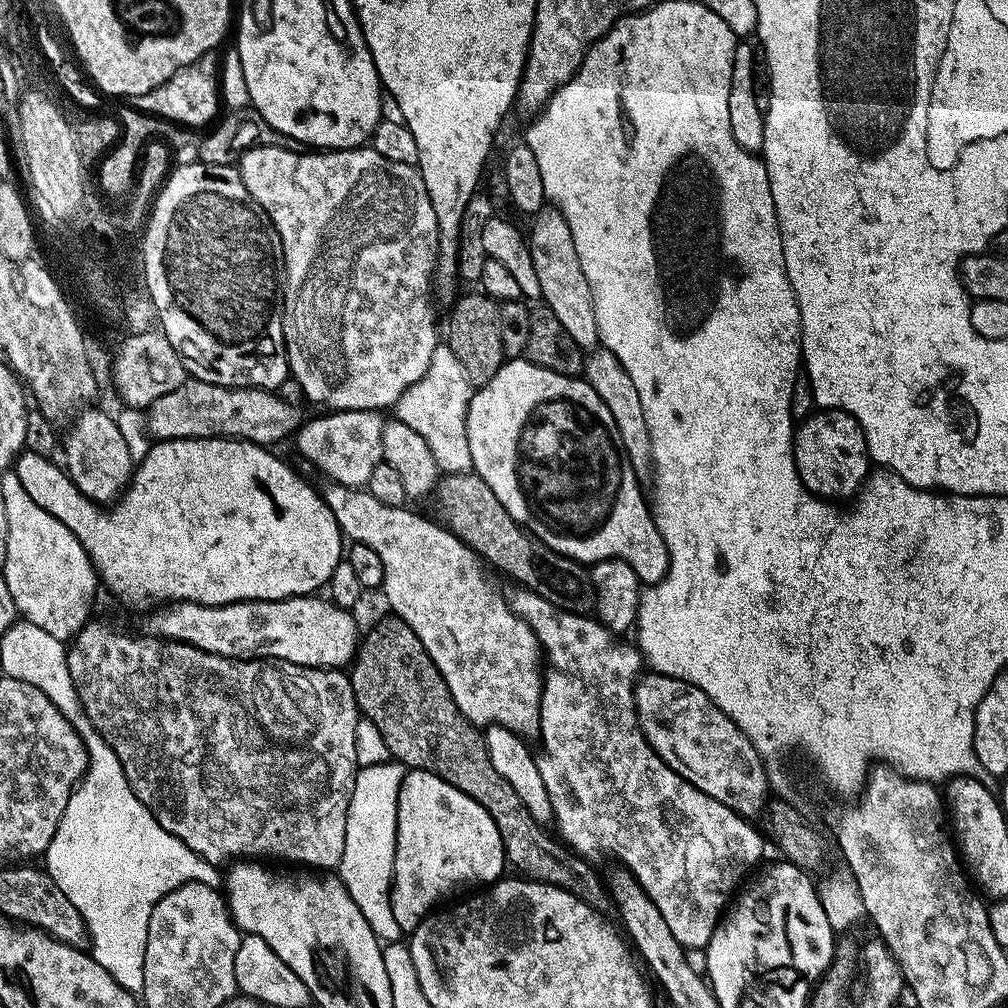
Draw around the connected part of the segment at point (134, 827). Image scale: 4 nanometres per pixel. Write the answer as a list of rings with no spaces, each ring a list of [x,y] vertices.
[[[95,734],[84,736],[84,746],[88,750],[88,768],[76,789],[66,802],[66,810],[56,827],[54,838],[43,853],[48,877],[70,898],[74,910],[80,912],[84,927],[88,929],[90,955],[119,982],[127,992],[143,993],[144,990],[144,951],[148,937],[148,923],[154,906],[170,890],[197,880],[199,884],[221,883],[222,876],[217,865],[206,862],[190,850],[190,846],[174,838],[150,814],[146,806],[134,794],[126,782],[126,774],[110,746]]]

